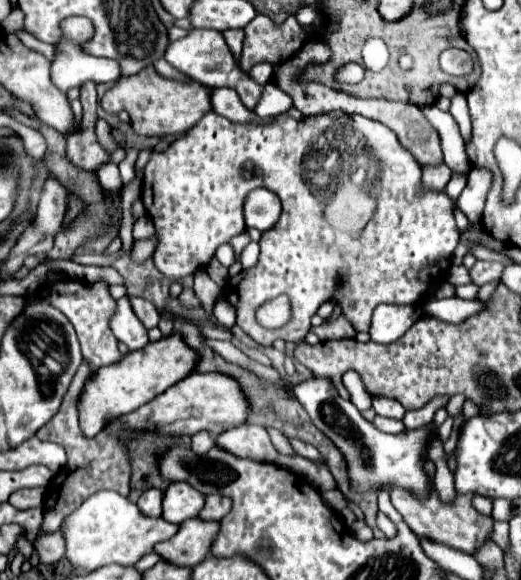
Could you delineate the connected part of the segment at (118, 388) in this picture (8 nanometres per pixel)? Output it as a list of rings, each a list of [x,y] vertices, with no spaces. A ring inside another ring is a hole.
[[[172,334],[168,338],[160,338],[158,342],[146,344],[142,350],[128,352],[122,356],[122,362],[116,362],[114,366],[104,366],[102,370],[94,372],[78,398],[78,414],[80,414],[80,428],[88,438],[96,436],[102,426],[120,414],[128,414],[142,404],[150,402],[158,394],[162,394],[166,388],[174,386],[178,380],[188,376],[192,368],[198,362],[198,354],[186,346],[180,334]]]

